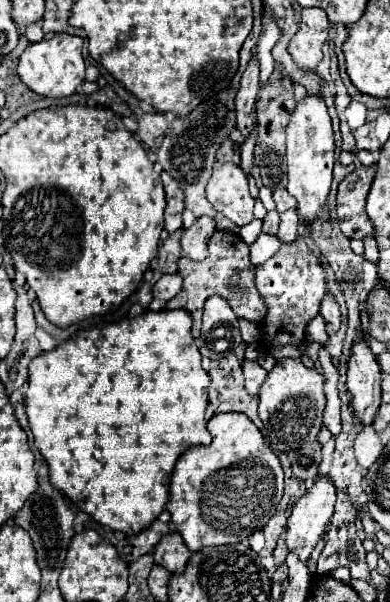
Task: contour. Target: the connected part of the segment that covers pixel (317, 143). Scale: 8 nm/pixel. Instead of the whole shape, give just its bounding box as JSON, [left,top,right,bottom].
[287,93,335,225]

